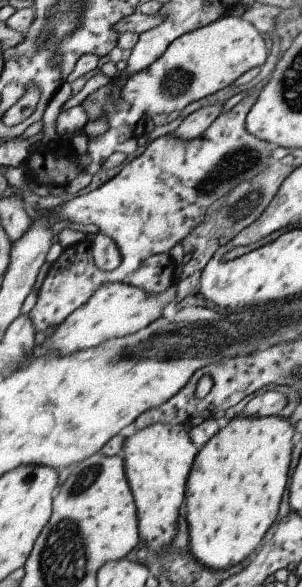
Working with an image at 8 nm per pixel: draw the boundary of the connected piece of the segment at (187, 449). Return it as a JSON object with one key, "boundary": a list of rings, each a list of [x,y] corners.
{"boundary":[[[154,423],[146,428],[137,429],[133,436],[123,440],[120,454],[122,468],[136,509],[138,536],[139,539],[145,541],[144,547],[147,548],[149,553],[164,551],[175,535],[176,516],[185,497],[186,479],[197,452],[198,449],[189,439],[186,428],[181,424]]]}

